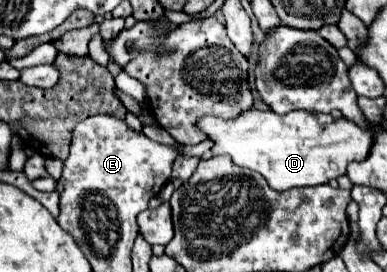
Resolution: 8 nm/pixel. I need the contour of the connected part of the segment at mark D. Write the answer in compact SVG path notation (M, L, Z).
M249 109L233 119L203 115L195 127L213 141L213 155L229 155L235 165L261 173L275 191L321 185L337 179L345 175L351 161L363 161L371 147L369 131L345 117L333 119L331 115L311 111L289 111L279 115L273 111Z

